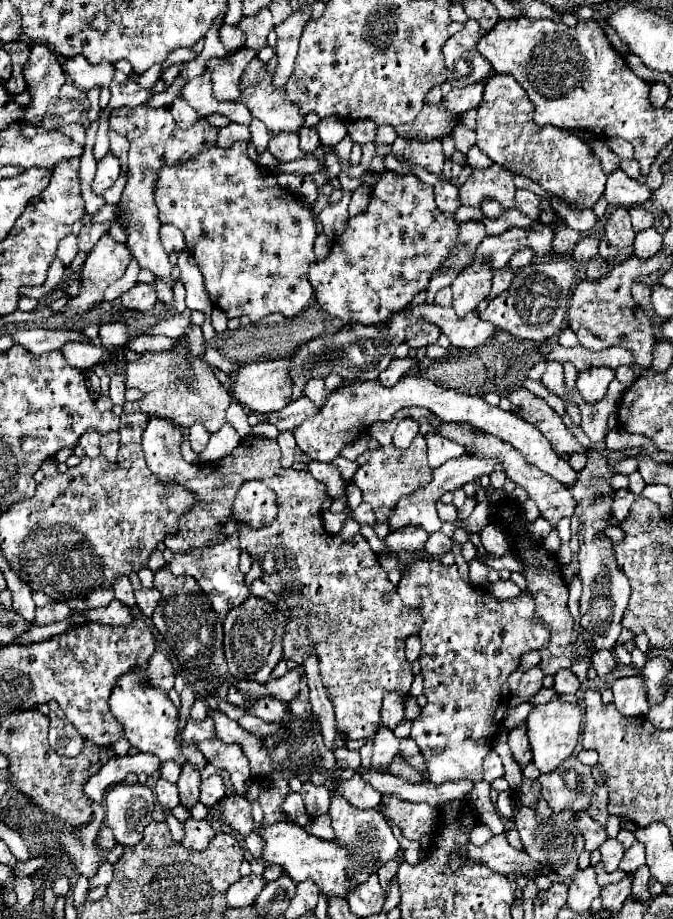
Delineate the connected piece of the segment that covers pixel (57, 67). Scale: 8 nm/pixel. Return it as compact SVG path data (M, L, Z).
M35 43L31 47L31 57L23 67L27 89L33 93L31 111L27 113L27 123L41 121L52 99L57 98L59 89L67 82L67 76L57 55L49 45Z

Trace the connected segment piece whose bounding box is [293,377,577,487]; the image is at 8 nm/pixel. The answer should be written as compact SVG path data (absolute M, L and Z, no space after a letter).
M401 377L393 387L383 387L379 381L359 381L355 385L341 387L335 393L331 393L331 397L319 409L319 413L315 413L315 417L309 417L307 421L303 421L293 431L293 435L295 435L301 451L307 453L313 461L331 463L333 459L339 457L341 449L345 445L353 443L357 439L357 435L365 433L365 429L371 423L389 421L399 409L411 407L411 405L429 409L441 421L469 421L477 429L483 429L485 433L495 435L501 441L511 443L519 453L523 453L523 457L531 465L549 473L551 477L555 477L563 485L571 487L577 479L577 473L571 469L571 465L565 459L561 459L559 455L555 455L547 437L543 437L543 433L539 433L535 427L531 427L531 423L523 421L521 417L517 417L511 411L503 411L499 407L487 405L481 397L457 393L455 389L439 387L439 385L435 385L427 379L421 379L421 377Z

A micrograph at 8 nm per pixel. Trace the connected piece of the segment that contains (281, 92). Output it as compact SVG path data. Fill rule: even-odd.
M253 59L241 75L239 89L241 89L239 101L249 107L253 117L261 119L267 125L269 135L275 135L281 131L299 131L299 127L303 123L303 115L299 113L299 105L291 105L291 101L285 95L285 89L271 87L271 73L265 69L265 63L261 63L259 59Z

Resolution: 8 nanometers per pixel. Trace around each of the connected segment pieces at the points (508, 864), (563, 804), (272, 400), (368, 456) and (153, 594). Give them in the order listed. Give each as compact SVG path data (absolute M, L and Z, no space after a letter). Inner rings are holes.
M505 835L491 837L485 845L475 847L473 843L467 845L467 857L469 861L481 861L487 867L491 867L497 873L515 873L515 875L537 875L541 873L541 865L535 865L527 853L513 849Z
M575 753L573 757L567 757L555 773L539 775L537 781L541 783L543 799L555 813L563 809L585 811L595 787L591 767L583 765Z
M275 359L245 365L231 393L253 413L271 413L293 401L291 385L287 359Z
M421 433L413 439L413 443L407 449L397 449L395 445L389 445L389 447L379 447L375 451L367 451L357 459L359 471L355 473L353 481L361 489L362 500L373 507L377 523L387 521L387 517L399 497L409 495L421 487L419 471L431 471L431 467L425 465L425 461L415 455L427 455L427 445L425 445L425 439ZM405 455L413 455L413 457L405 457Z
M141 587L135 591L135 599L137 599L137 607L141 609L141 613L145 617L151 617L155 605L159 603L161 595L157 593L157 589L147 589L147 587Z

